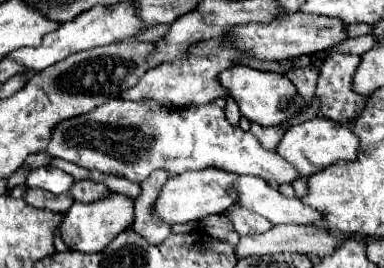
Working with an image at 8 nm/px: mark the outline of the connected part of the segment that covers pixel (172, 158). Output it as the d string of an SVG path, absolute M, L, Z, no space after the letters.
M113 98L87 114L59 122L51 132L49 148L45 152L89 170L129 178L137 184L157 168L169 170L171 176L187 170L219 168L233 174L261 176L263 180L275 180L277 184L301 178L299 174L293 174L293 166L287 166L283 158L265 150L251 132L231 126L225 112L215 104L165 110L165 106L147 108L141 106L141 102L121 102L121 98Z

